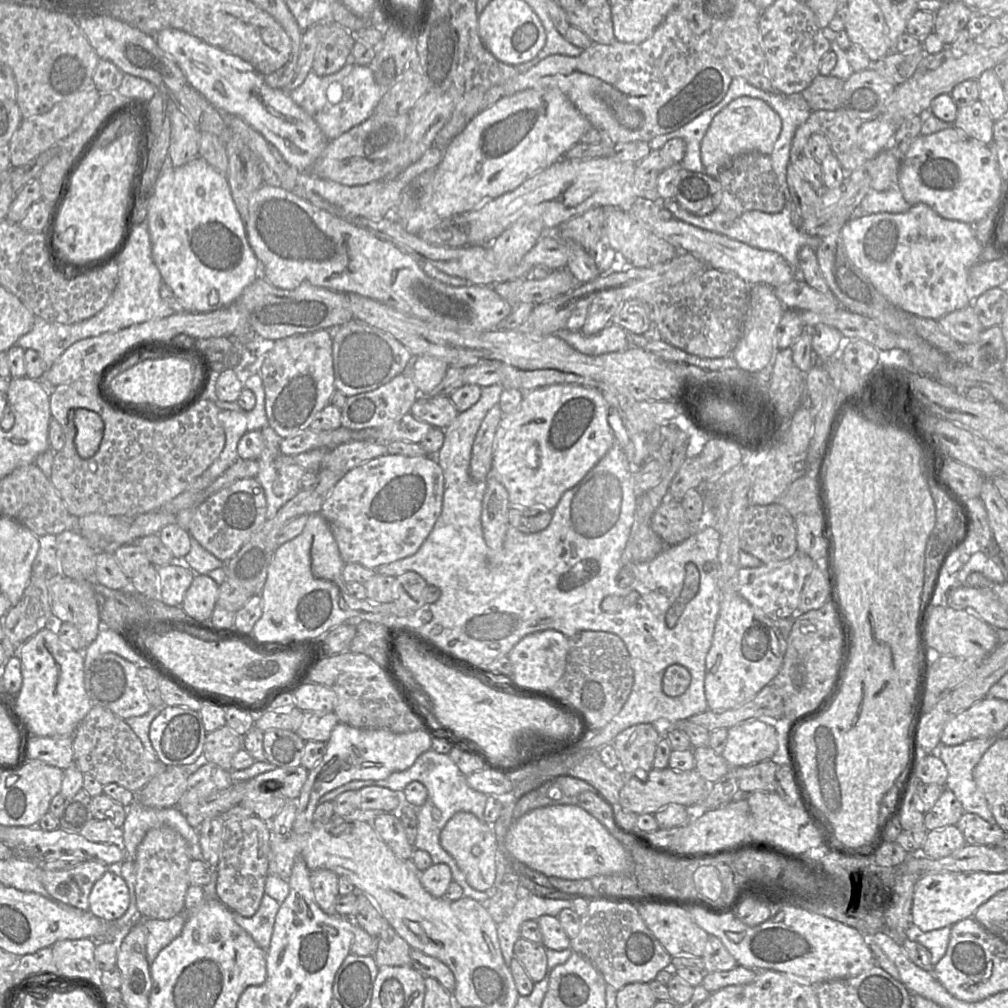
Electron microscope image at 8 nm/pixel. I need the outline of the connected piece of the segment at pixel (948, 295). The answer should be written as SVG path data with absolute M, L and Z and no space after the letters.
M918 203L903 213L875 213L850 219L840 235L850 261L896 307L918 317L938 320L969 305L969 272L981 260L983 251L975 225L946 219L928 205Z

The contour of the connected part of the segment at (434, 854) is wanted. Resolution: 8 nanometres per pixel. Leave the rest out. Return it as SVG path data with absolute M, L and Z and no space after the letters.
M430 749L422 753L416 759L414 764L406 770L394 772L382 780L350 781L323 795L320 802L334 801L335 798L343 792L348 790L359 790L367 786L385 787L401 793L406 786L413 781L423 783L428 791L425 803L417 808L418 833L413 846L415 849L421 849L428 852L433 863L444 863L448 865L452 873L453 881L462 887L464 897L472 898L480 903L487 901L493 895L496 887L494 886L486 891L478 891L471 887L454 858L442 847L440 843L440 833L452 816L457 812L465 811L471 812L483 820L483 813L489 799L489 795L470 787L466 781L466 776L460 771L448 754L437 753Z

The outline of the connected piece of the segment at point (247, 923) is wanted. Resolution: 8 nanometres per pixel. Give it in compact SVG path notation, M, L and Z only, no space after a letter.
M264 894L259 909L249 918L232 912L234 922L241 927L254 942L266 951L270 945L273 926L280 904Z

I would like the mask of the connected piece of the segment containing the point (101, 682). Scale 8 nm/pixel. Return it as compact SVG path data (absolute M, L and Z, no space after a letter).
M106 653L91 663L85 670L85 689L92 705L103 707L122 719L141 716L151 709L142 681L137 673L138 666L114 653Z

